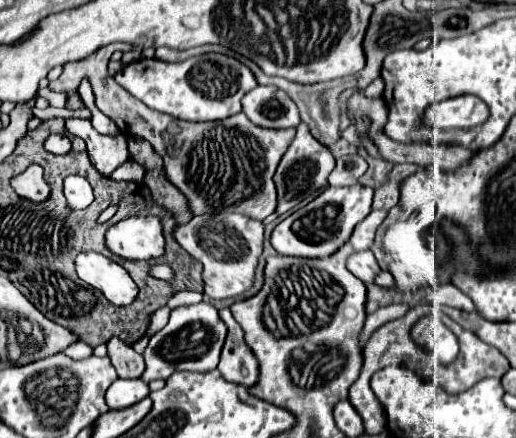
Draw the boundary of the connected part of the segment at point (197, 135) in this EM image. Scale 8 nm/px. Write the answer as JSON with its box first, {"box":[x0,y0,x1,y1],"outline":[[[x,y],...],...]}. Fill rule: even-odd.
{"box":[49,42,295,220],"outline":[[[121,42],[119,44],[109,44],[109,46],[97,50],[95,54],[91,54],[89,58],[85,58],[81,62],[65,64],[63,66],[63,74],[55,82],[49,82],[49,88],[53,92],[67,94],[65,108],[69,108],[69,110],[83,110],[83,100],[79,96],[79,84],[81,84],[83,78],[87,78],[91,82],[91,86],[93,86],[97,108],[105,116],[109,116],[119,126],[119,130],[125,136],[141,136],[141,138],[145,138],[153,146],[153,150],[163,158],[163,170],[165,170],[167,180],[173,186],[177,186],[187,196],[189,208],[191,208],[191,212],[195,216],[197,214],[217,214],[217,212],[239,212],[239,214],[245,214],[245,216],[251,216],[251,218],[257,218],[257,220],[265,220],[269,214],[273,214],[277,210],[277,190],[275,190],[273,174],[275,174],[275,170],[279,166],[281,156],[285,154],[285,150],[289,148],[291,140],[295,138],[295,128],[271,130],[271,128],[255,126],[243,112],[233,114],[233,116],[229,116],[225,120],[217,120],[217,122],[187,122],[187,120],[173,118],[169,114],[161,114],[161,112],[149,110],[143,102],[139,102],[123,86],[119,86],[113,80],[113,76],[107,74],[107,64],[109,64],[111,54],[115,50],[129,50],[129,48],[131,48],[129,44],[121,44]],[[197,142],[199,142],[199,168],[191,170],[189,168],[191,166],[191,154],[193,154]]]}

